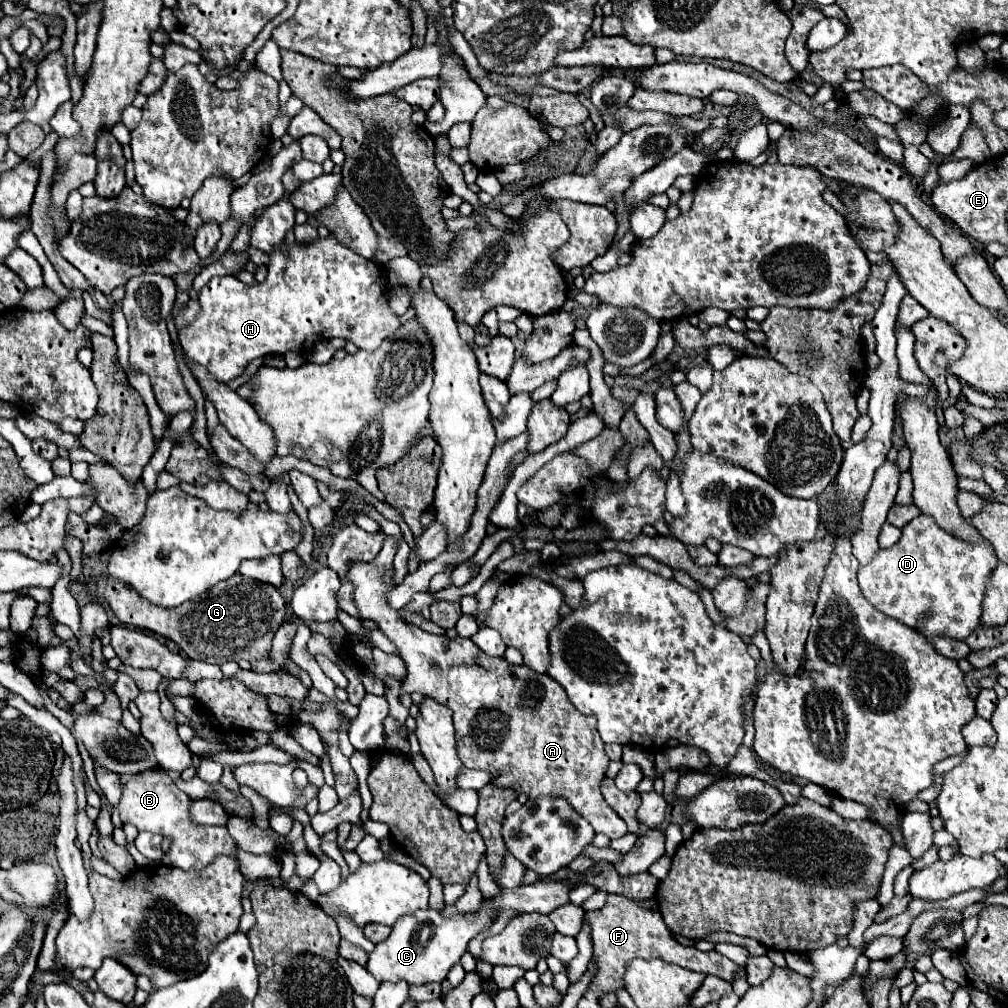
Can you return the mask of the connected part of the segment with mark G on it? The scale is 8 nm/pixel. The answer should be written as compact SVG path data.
M235 574L233 578L215 584L197 600L185 602L179 608L155 606L141 598L129 584L117 582L115 578L101 578L101 582L89 582L87 588L93 596L107 602L121 622L161 634L179 644L191 660L203 660L209 664L223 664L241 658L267 658L273 634L277 632L285 616L285 600L275 586L261 584L241 574Z

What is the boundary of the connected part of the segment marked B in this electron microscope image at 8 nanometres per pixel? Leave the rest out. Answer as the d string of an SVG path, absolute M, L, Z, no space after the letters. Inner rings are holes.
M153 768L135 774L127 784L123 784L123 796L119 800L119 816L123 824L133 824L139 832L149 830L161 834L163 838L171 840L169 854L165 862L177 866L185 872L203 870L219 856L231 856L237 860L237 842L231 838L225 826L203 826L191 820L191 798L181 792L175 782L165 774L163 768Z

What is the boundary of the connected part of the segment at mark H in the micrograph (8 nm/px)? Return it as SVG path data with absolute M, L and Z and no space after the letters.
M333 234L309 244L279 244L269 252L267 270L269 274L265 282L253 286L247 286L231 276L213 278L199 294L201 310L197 318L179 330L179 344L183 352L193 362L205 366L219 382L227 384L229 380L241 376L255 358L265 358L271 354L283 356L289 350L307 354L313 344L323 338L345 338L363 350L377 350L381 342L401 326L399 316L385 300L383 286L387 284L387 276L383 266L361 258L361 254L355 254L349 246L337 242Z

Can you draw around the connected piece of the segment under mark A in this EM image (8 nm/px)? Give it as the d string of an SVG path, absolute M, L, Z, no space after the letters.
M389 536L389 538L385 540L385 546L381 548L381 552L373 558L373 562L351 562L351 564L349 564L349 568L347 568L347 572L345 572L345 582L353 584L353 588L355 588L355 590L353 590L353 602L355 602L357 610L359 610L359 618L361 618L361 620L371 620L371 622L375 622L377 628L397 646L399 656L407 662L407 672L409 672L409 674L407 674L407 680L401 684L401 688L403 688L407 694L421 692L423 696L435 698L437 702L443 702L447 708L453 710L453 724L455 724L455 732L457 732L457 748L459 748L459 756L461 756L461 760L463 760L463 764L465 764L467 768L477 768L477 770L493 772L493 776L495 776L495 782L493 782L493 784L495 784L495 786L513 788L517 794L523 792L523 794L527 794L527 796L531 796L531 798L537 798L537 796L541 796L541 794L565 796L565 798L569 800L569 804L595 828L597 834L605 834L605 836L611 838L611 840L613 840L613 838L621 838L621 836L627 832L627 824L609 808L609 804L603 800L603 796L601 796L601 792L599 792L599 782L603 780L605 770L607 770L607 766L609 766L609 756L605 754L605 742L603 742L601 736L597 734L597 720L595 720L593 716L583 716L581 712L577 712L575 706L569 702L565 690L561 690L561 684L559 684L559 682L553 682L553 678L549 678L547 674L537 674L537 672L533 672L533 670L531 670L529 666L525 666L525 664L513 666L513 664L509 664L505 658L489 658L489 656L487 656L483 650L479 650L469 638L461 638L461 636L447 638L445 634L437 636L437 634L431 634L431 632L421 630L421 628L415 626L415 624L405 622L405 620L401 618L399 610L391 608L389 602L387 602L387 594L389 594L391 590L397 588L397 584L395 584L395 580L393 580L393 556L395 556L395 552L397 552L397 540L395 540L393 536Z

